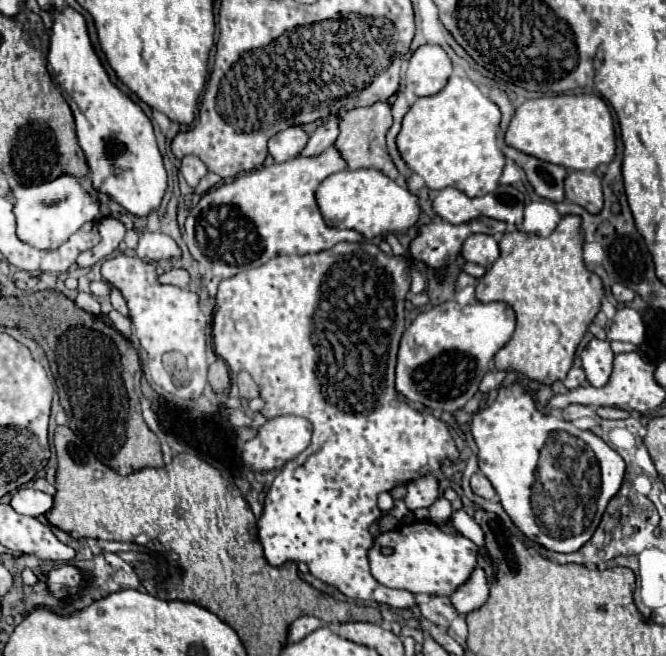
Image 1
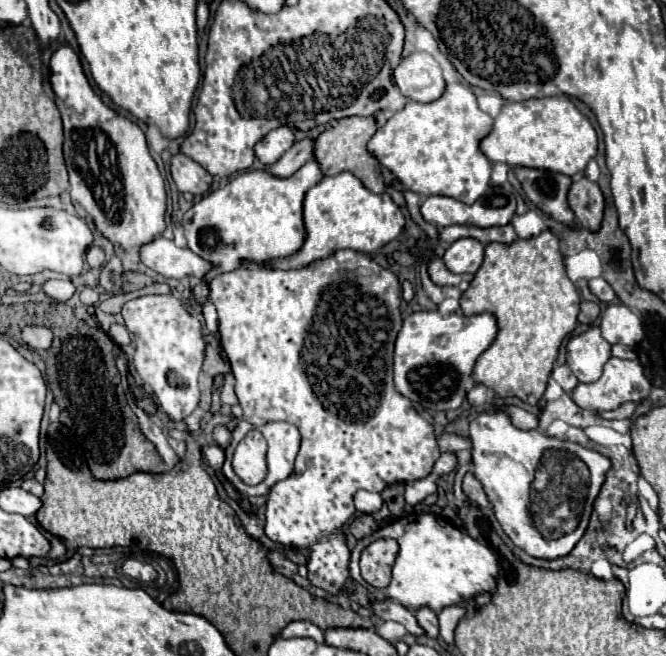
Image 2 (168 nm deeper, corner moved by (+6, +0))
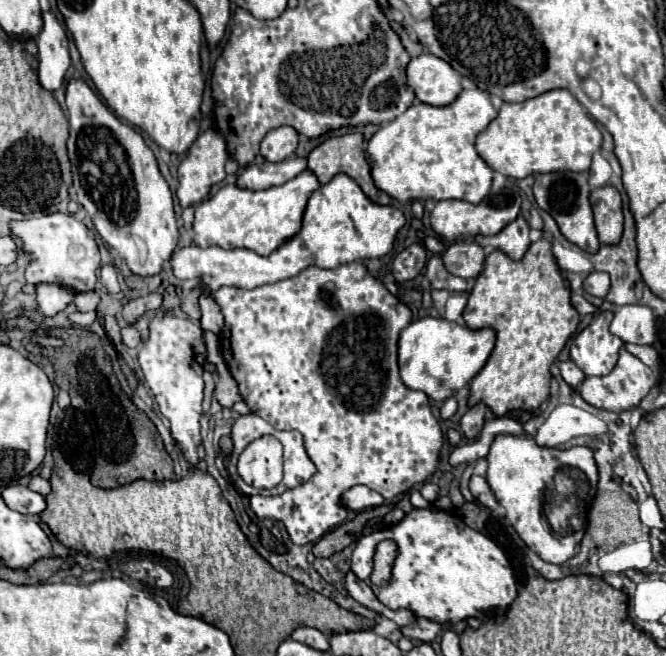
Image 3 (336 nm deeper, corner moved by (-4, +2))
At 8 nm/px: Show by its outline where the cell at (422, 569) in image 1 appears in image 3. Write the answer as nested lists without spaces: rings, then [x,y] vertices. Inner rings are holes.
[[[413,508],[401,522],[363,536],[353,550],[351,570],[367,584],[369,560],[373,560],[375,546],[381,540],[393,540],[397,544],[397,556],[393,560],[389,584],[371,586],[375,596],[387,608],[405,608],[415,616],[423,616],[439,624],[455,624],[477,614],[503,614],[517,598],[513,570],[503,550],[481,532],[471,530],[455,512],[437,508]]]

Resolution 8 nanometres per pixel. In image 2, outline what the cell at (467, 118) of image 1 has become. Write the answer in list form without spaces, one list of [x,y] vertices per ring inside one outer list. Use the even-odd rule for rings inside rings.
[[[447,84],[443,96],[433,102],[421,104],[409,100],[401,112],[393,114],[387,120],[387,124],[375,132],[375,136],[369,142],[369,152],[383,166],[387,166],[407,190],[413,190],[423,196],[441,194],[457,198],[459,202],[475,202],[489,188],[491,182],[493,164],[481,152],[479,142],[491,132],[494,119],[477,106],[477,98],[468,84]]]

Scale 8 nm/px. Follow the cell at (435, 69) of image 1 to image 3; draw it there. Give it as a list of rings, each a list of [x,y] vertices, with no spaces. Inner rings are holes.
[[[427,52],[411,58],[407,64],[407,84],[415,96],[429,106],[447,106],[463,90],[461,76],[445,60]]]

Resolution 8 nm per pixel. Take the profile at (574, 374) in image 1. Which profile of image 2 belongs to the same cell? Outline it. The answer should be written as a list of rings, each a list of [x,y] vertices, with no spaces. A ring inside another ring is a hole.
[[[555,366],[553,372],[551,372],[551,378],[565,390],[565,392],[571,392],[579,382],[575,378],[575,374],[569,370],[569,366]]]

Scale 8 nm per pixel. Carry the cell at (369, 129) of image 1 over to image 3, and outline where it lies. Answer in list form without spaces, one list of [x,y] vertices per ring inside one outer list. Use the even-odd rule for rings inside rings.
[[[353,132],[353,134],[345,134],[345,136],[333,136],[329,140],[325,140],[323,144],[319,144],[315,150],[311,150],[311,154],[307,156],[307,170],[313,172],[319,180],[319,184],[327,184],[333,176],[337,174],[347,174],[349,178],[353,178],[361,190],[365,192],[365,196],[373,202],[373,204],[389,204],[389,196],[385,192],[379,192],[373,184],[371,178],[371,168],[369,162],[365,158],[365,150],[363,150],[363,134]]]

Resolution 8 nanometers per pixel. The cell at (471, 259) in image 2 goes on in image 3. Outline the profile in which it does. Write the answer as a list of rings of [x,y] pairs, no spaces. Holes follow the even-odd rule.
[[[453,242],[443,252],[443,264],[447,272],[459,278],[477,278],[483,268],[483,248],[475,242]]]

